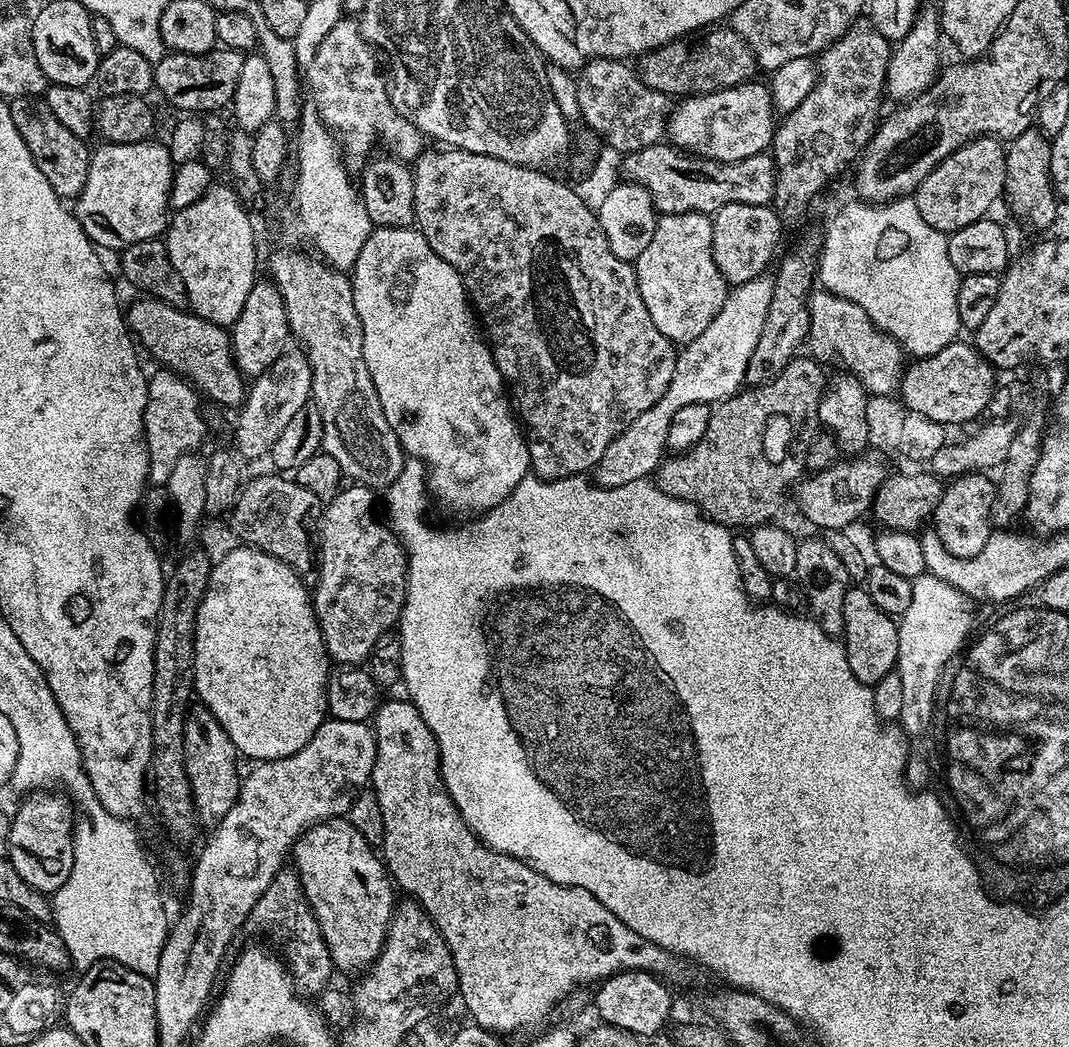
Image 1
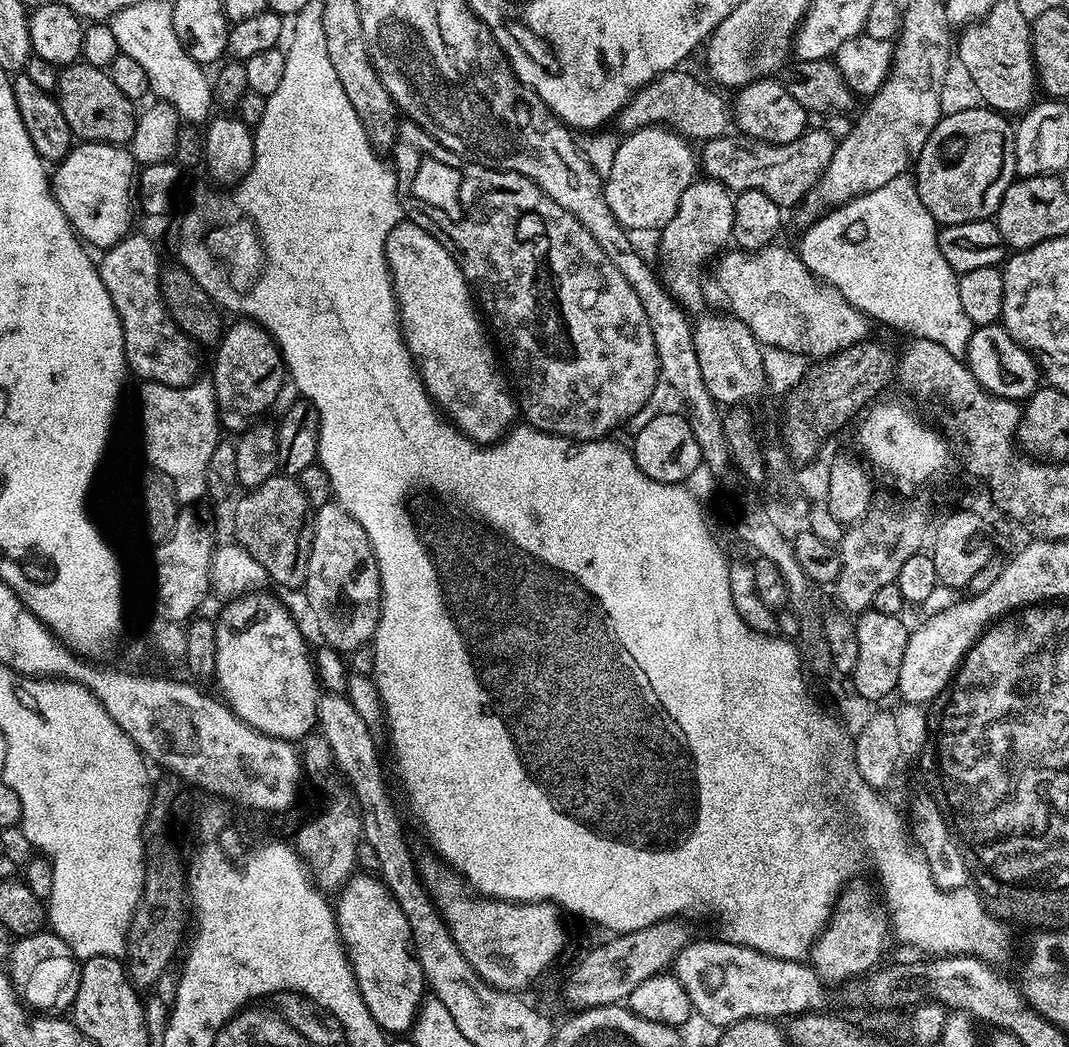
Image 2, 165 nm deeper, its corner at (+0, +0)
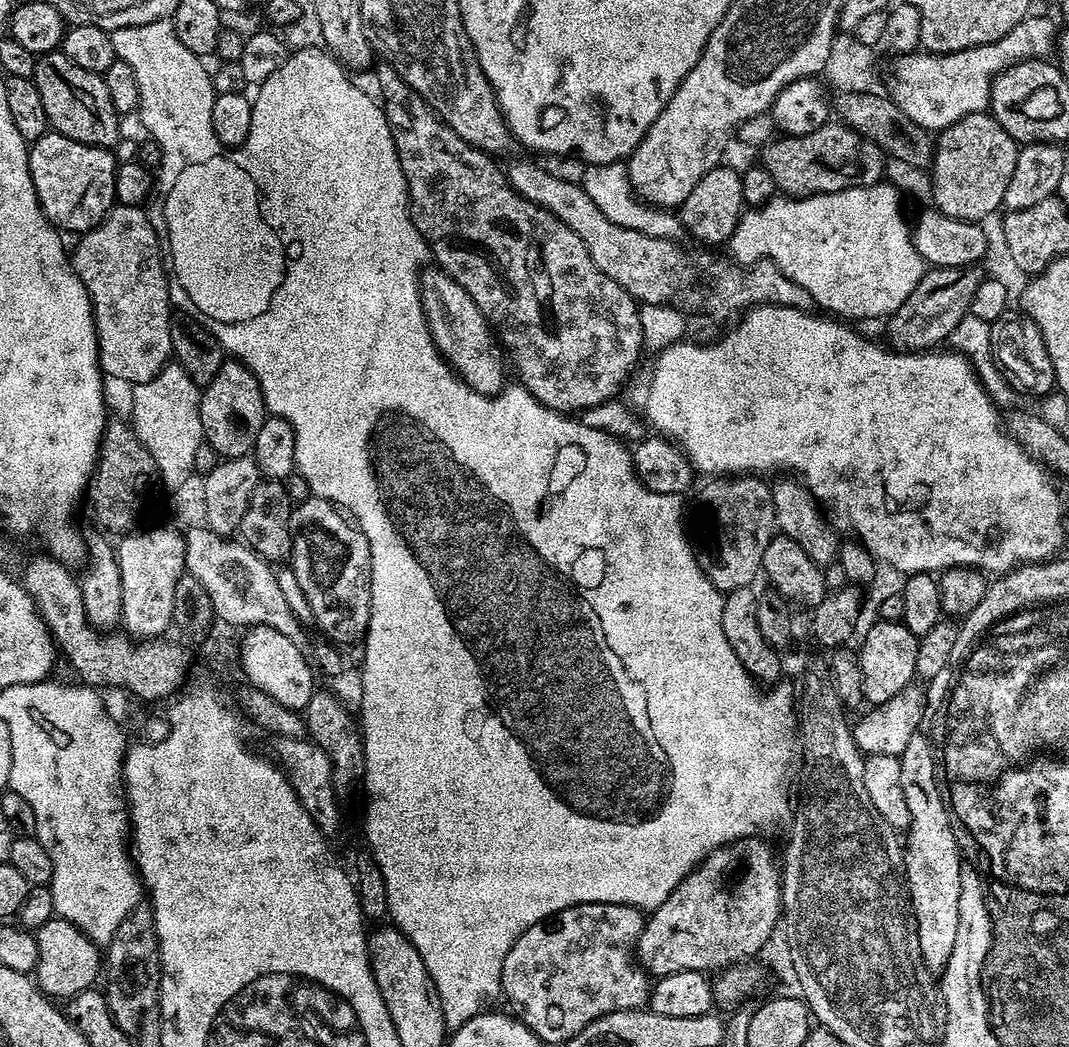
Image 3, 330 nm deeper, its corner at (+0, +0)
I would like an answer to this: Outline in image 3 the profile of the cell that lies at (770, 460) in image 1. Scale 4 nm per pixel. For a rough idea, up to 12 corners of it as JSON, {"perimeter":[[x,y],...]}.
{"perimeter":[[929,267],[893,312],[898,352],[935,349],[964,323],[979,267]]}

